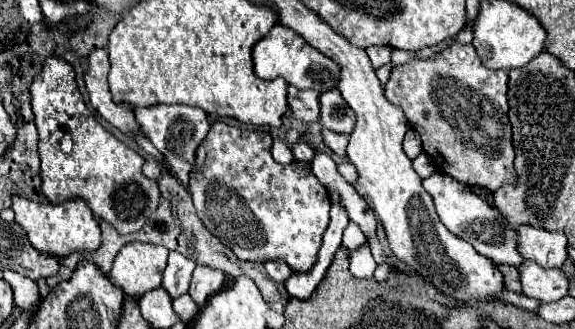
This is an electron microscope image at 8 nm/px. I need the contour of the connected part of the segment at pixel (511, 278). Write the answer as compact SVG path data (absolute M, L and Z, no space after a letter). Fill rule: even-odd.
M495 263L495 265L503 274L506 287L516 293L522 293L518 270L506 264Z

